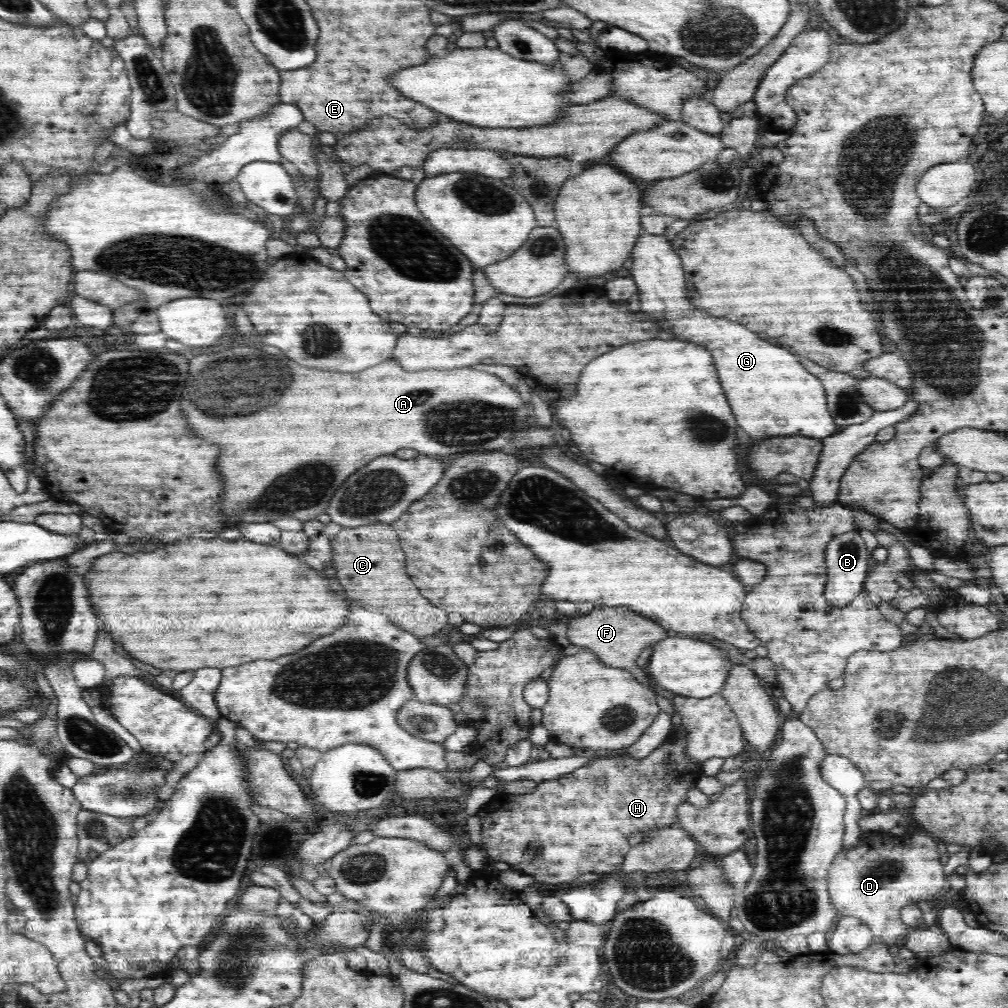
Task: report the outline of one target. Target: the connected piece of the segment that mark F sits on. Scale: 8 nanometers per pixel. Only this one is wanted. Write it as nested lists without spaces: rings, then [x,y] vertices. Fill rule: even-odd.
[[[622,606],[614,607],[595,607],[588,614],[577,614],[574,617],[570,617],[569,625],[567,626],[568,640],[574,646],[582,646],[584,650],[595,654],[598,660],[605,665],[609,665],[614,668],[623,668],[631,672],[635,678],[638,678],[638,682],[649,686],[649,682],[646,677],[647,672],[643,672],[645,669],[638,668],[636,662],[640,653],[648,644],[654,644],[662,638],[666,638],[667,629],[658,626],[656,622],[644,618],[644,616],[638,616],[634,612],[630,612],[629,608],[622,608]]]

